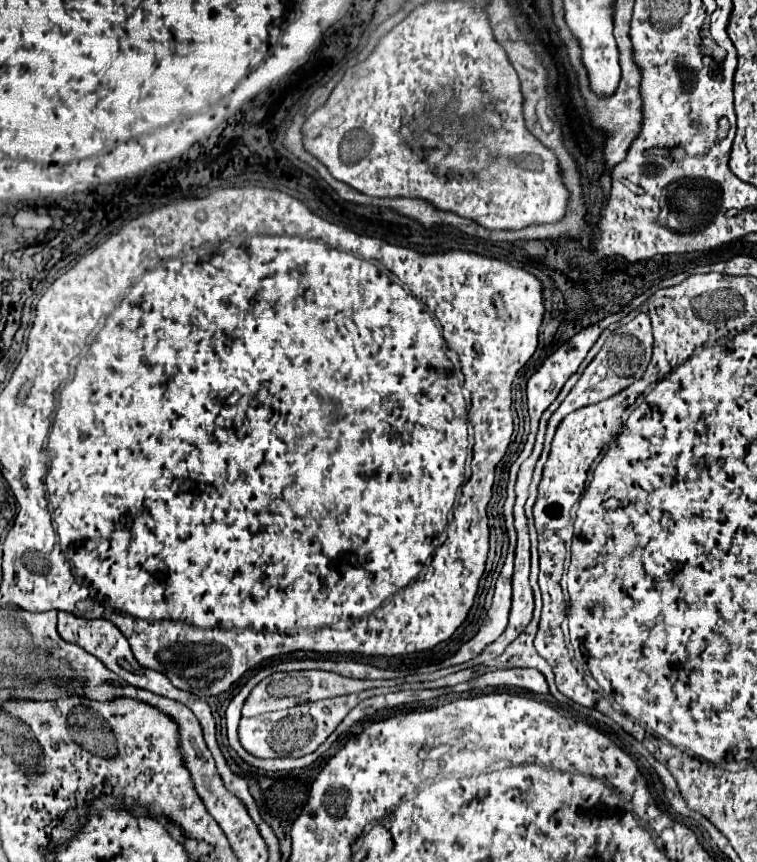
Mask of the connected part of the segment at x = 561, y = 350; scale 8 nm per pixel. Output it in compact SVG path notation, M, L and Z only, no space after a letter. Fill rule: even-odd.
M611 318L599 322L599 324L591 324L587 328L583 328L579 334L575 334L571 340L567 340L565 344L561 344L557 350L555 350L555 356L549 356L541 368L527 380L526 396L527 396L527 408L529 408L529 416L531 416L531 432L537 428L539 424L539 418L543 414L543 410L547 410L547 406L557 398L557 394L561 392L563 384L569 380L571 374L577 372L579 364L583 362L583 358L587 356L587 352L591 350L591 346L597 342L597 338L601 336L601 332L611 324Z

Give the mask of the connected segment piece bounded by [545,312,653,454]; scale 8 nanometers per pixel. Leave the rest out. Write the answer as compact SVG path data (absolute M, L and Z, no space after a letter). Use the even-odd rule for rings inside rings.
M639 314L637 318L633 318L627 324L621 324L617 330L613 330L609 334L609 338L605 340L601 352L593 358L593 362L585 368L585 372L581 374L581 378L577 380L577 384L571 388L569 396L561 402L561 406L553 412L553 416L547 422L547 444L545 444L545 454L549 452L549 438L553 436L555 428L559 426L559 422L571 414L573 410L579 410L583 406L589 404L597 404L601 400L607 400L611 396L615 396L617 392L625 390L627 386L631 386L635 380L639 380L645 374L645 368L651 360L651 350L653 350L653 332L651 332L651 320L647 314Z

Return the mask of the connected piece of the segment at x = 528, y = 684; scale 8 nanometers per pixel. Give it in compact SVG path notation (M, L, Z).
M511 668L511 670L493 670L487 674L481 674L479 678L473 678L467 682L467 690L475 688L487 688L487 686L515 686L523 690L531 690L535 694L547 694L547 681L539 670L533 668Z

